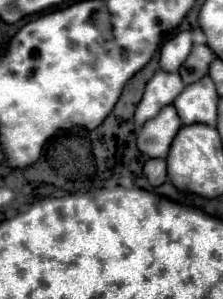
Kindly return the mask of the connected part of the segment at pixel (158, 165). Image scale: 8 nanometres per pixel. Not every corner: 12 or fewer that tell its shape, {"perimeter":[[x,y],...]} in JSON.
{"perimeter":[[148,159],[144,175],[150,185],[166,181],[166,161]]}

